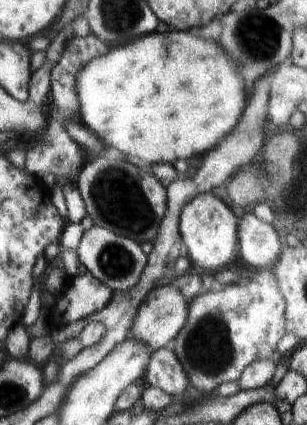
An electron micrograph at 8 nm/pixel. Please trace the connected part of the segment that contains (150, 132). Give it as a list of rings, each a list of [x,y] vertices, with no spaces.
[[[167,30],[165,34],[149,34],[116,47],[107,54],[95,58],[79,73],[75,81],[75,92],[79,98],[79,121],[93,130],[105,146],[125,152],[131,164],[139,164],[139,158],[147,164],[185,160],[213,148],[221,136],[232,132],[248,105],[247,90],[241,74],[231,62],[229,54],[215,44],[207,44],[193,32]]]

